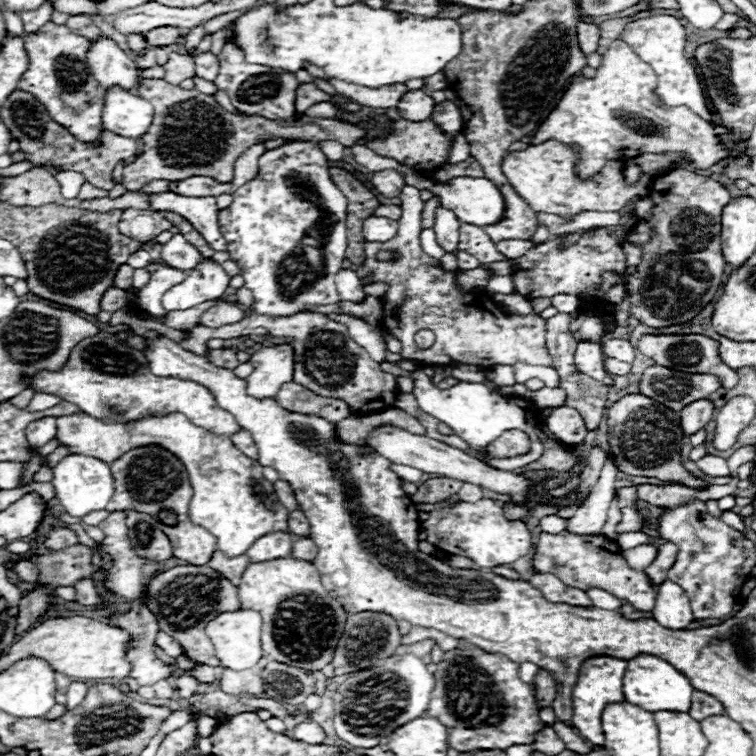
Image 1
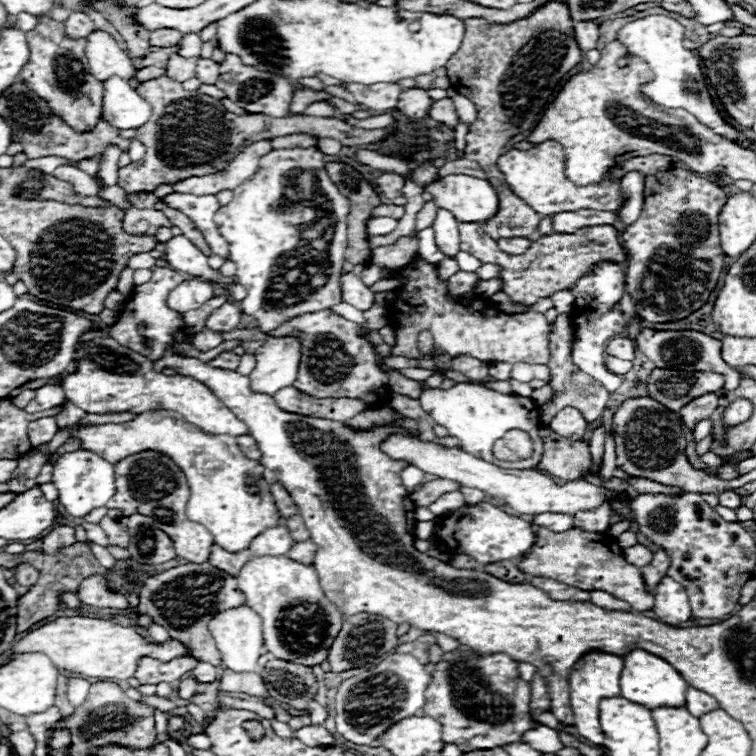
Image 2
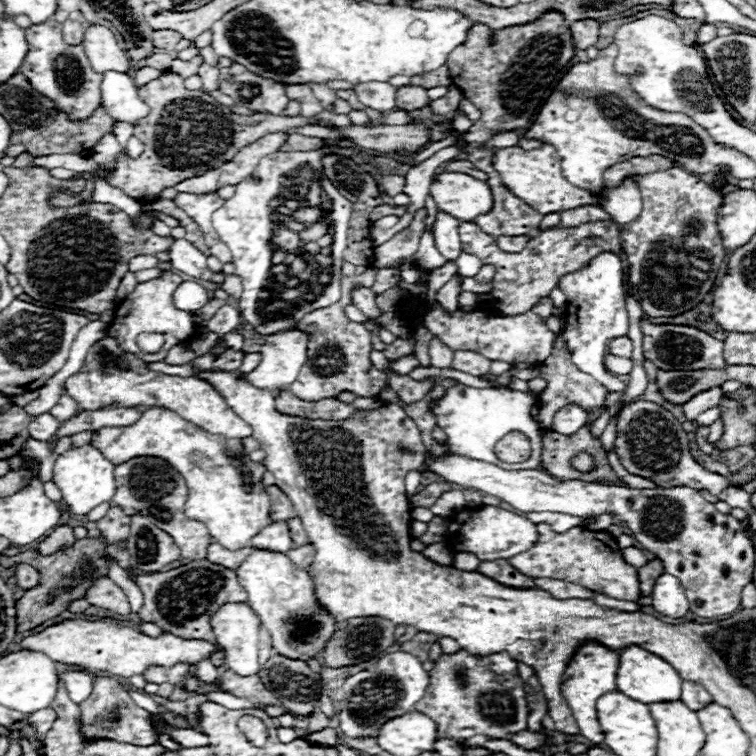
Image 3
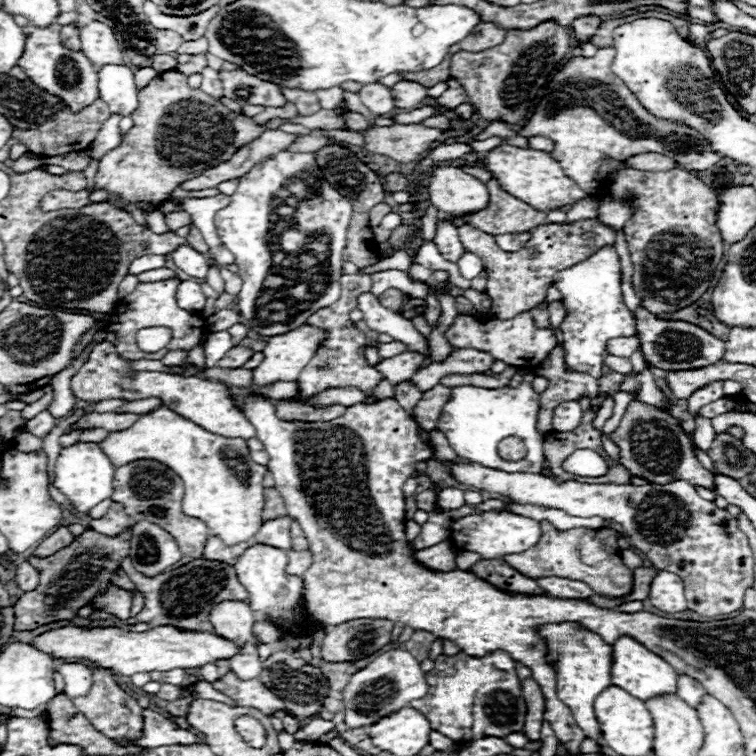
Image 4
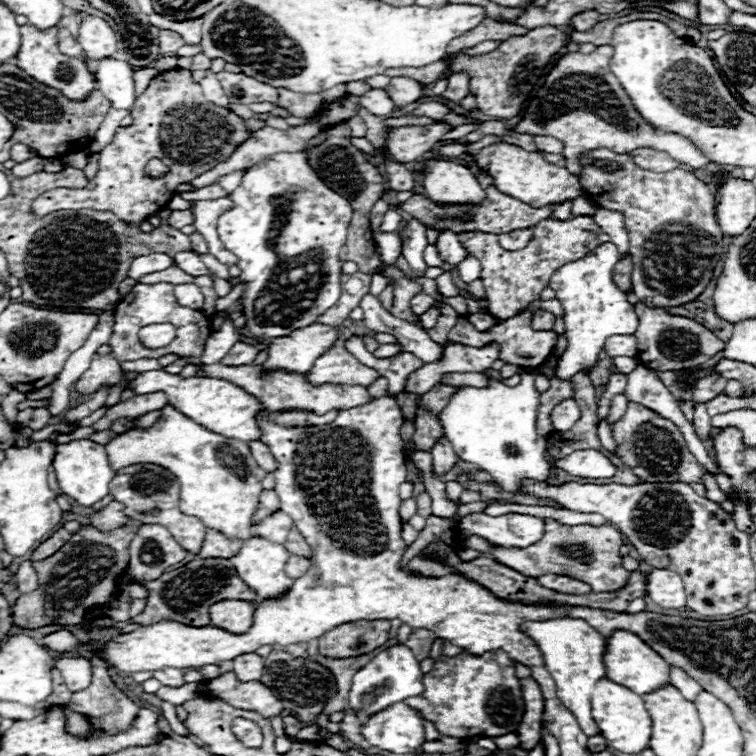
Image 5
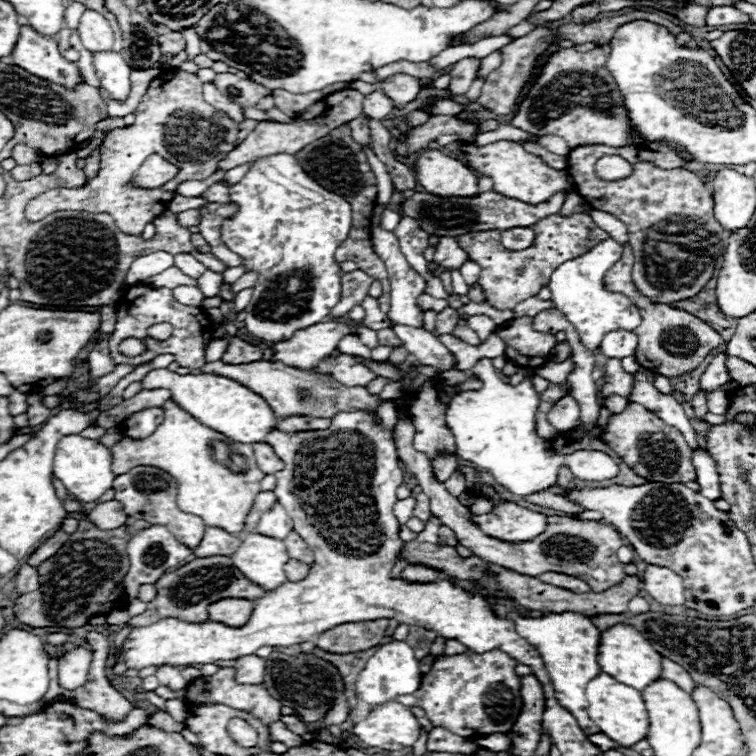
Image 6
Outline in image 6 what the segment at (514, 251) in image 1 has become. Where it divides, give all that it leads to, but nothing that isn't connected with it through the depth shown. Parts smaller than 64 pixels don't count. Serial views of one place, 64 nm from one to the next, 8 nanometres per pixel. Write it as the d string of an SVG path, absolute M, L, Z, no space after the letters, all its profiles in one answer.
M510 228L508 232L502 232L500 242L508 250L524 250L532 244L534 230L532 228Z

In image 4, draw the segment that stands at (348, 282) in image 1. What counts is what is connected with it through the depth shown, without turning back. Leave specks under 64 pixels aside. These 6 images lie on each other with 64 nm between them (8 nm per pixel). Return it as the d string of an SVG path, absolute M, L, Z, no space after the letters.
M362 292L358 296L358 308L364 312L364 322L368 324L368 328L390 334L394 340L404 342L412 352L420 352L420 354L428 352L428 344L420 336L420 332L412 326L412 320L380 306L374 294Z

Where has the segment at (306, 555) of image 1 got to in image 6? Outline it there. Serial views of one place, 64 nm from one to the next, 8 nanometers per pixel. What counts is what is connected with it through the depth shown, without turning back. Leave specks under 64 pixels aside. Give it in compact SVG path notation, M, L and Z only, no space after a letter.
M288 560L284 572L286 572L286 576L288 576L290 582L302 580L302 578L308 574L308 564L300 564L298 560Z

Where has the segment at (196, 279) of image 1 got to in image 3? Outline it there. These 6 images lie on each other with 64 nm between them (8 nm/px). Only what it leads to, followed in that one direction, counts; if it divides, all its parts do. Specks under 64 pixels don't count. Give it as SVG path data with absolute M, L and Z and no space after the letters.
M188 280L176 288L176 292L172 294L172 302L178 310L194 312L208 302L208 290L196 280Z

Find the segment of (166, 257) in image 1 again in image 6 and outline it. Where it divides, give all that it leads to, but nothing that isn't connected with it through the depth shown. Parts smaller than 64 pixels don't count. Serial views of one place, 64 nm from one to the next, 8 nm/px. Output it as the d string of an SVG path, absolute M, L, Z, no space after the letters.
M182 252L182 254L176 254L174 256L174 266L178 266L184 274L192 276L192 278L200 278L204 272L206 272L206 266L202 262L198 262L192 254L188 252Z

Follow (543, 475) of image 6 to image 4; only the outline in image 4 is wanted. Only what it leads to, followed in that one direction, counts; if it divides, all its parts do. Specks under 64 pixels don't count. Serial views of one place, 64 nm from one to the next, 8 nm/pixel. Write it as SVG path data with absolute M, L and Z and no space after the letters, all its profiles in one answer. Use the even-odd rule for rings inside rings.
M524 376L522 384L517 388L480 388L459 386L452 388L448 402L444 404L438 416L438 430L446 434L450 448L464 460L484 464L490 468L506 470L506 472L542 472L544 470L544 436L536 428L538 416L538 394L532 390L532 378ZM510 434L516 434L526 444L526 458L518 462L506 462L498 456L498 442ZM580 450L564 462L564 468L578 476L602 476L608 470L608 464L600 454L592 450Z

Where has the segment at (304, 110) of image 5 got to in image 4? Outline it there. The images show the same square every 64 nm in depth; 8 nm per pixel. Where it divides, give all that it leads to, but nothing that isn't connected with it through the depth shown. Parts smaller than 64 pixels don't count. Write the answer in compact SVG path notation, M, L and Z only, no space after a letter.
M282 88L282 94L288 102L294 102L300 116L310 116L320 110L320 102L314 92L304 92L300 88Z

